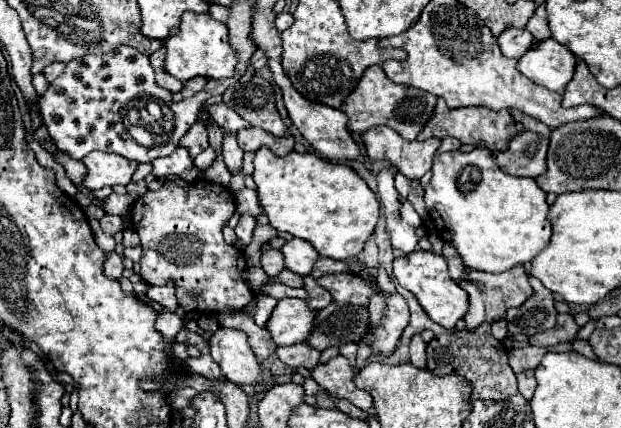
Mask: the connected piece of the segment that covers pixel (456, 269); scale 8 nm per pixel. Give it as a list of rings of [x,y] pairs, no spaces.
[[[445,244],[443,248],[443,256],[447,258],[447,264],[449,264],[449,276],[455,280],[455,282],[461,282],[461,278],[467,274],[467,266],[463,264],[461,256],[457,254],[457,250],[453,250],[453,246]]]

